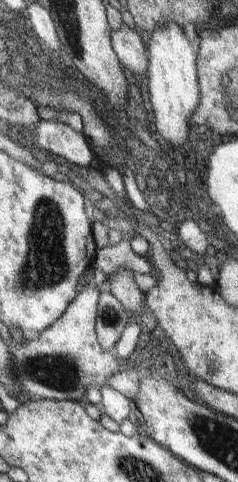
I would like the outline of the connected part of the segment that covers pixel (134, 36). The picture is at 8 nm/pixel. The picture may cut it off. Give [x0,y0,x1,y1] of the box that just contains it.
[111,23,149,79]

